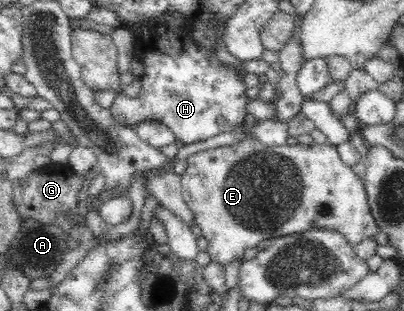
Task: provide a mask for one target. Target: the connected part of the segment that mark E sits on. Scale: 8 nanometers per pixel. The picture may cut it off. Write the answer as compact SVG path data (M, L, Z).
M246 136L235 144L227 146L219 146L215 148L201 150L186 157L185 172L181 177L182 195L191 211L193 211L195 222L203 231L203 237L209 242L208 255L212 262L221 263L223 266L235 259L243 259L245 251L251 248L257 248L259 243L265 240L273 240L277 237L286 237L291 234L301 234L312 230L327 230L329 232L338 232L343 235L343 238L349 242L349 246L353 247L366 241L373 239L379 232L379 228L375 226L375 220L371 217L369 212L369 205L367 204L367 195L364 189L364 184L348 165L343 163L343 160L338 154L338 149L333 144L315 144L305 146L303 144L297 145L281 145L265 147L261 140L257 140L255 136Z

